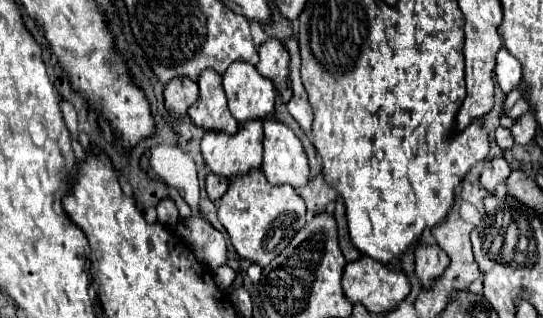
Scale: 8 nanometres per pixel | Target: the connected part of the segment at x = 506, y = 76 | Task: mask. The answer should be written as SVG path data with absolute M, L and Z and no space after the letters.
M504 47L498 51L496 61L498 61L494 69L496 81L504 93L510 93L522 81L522 63L514 55L510 55Z

